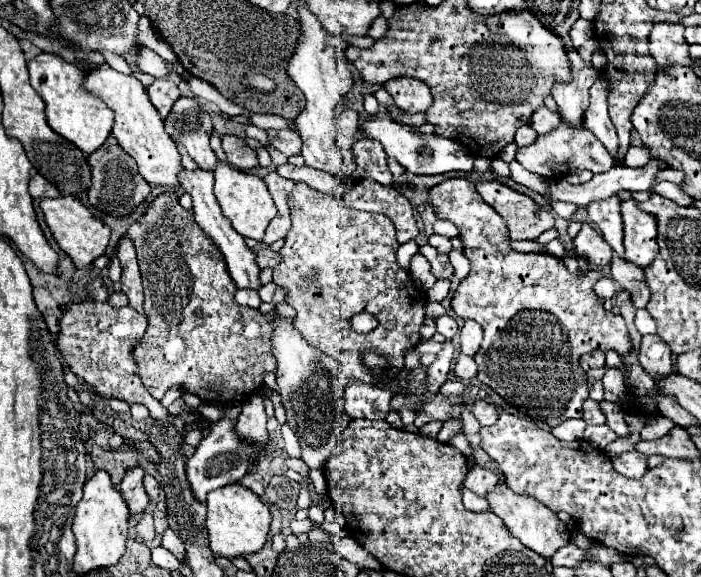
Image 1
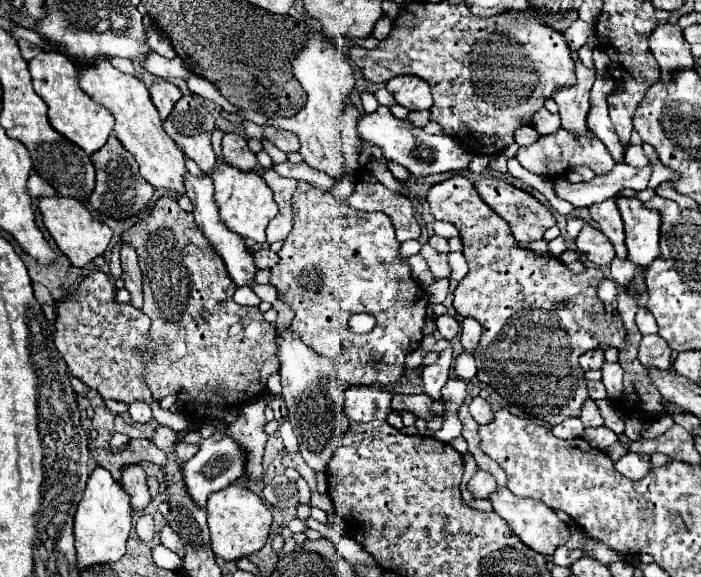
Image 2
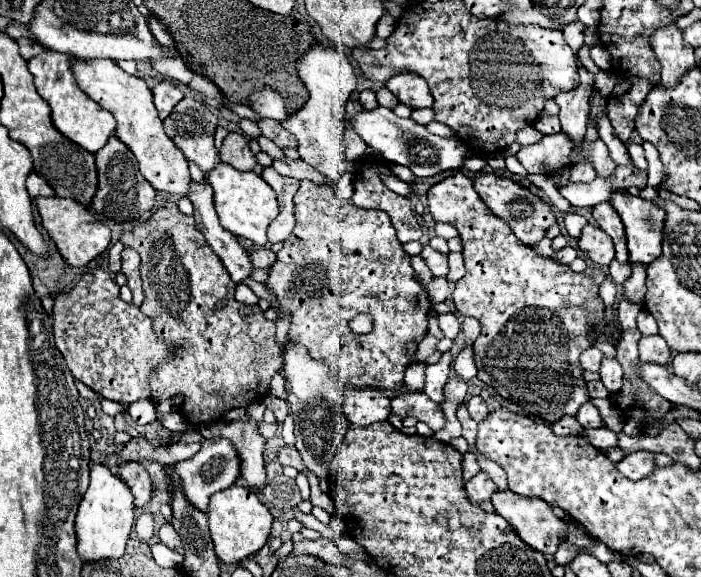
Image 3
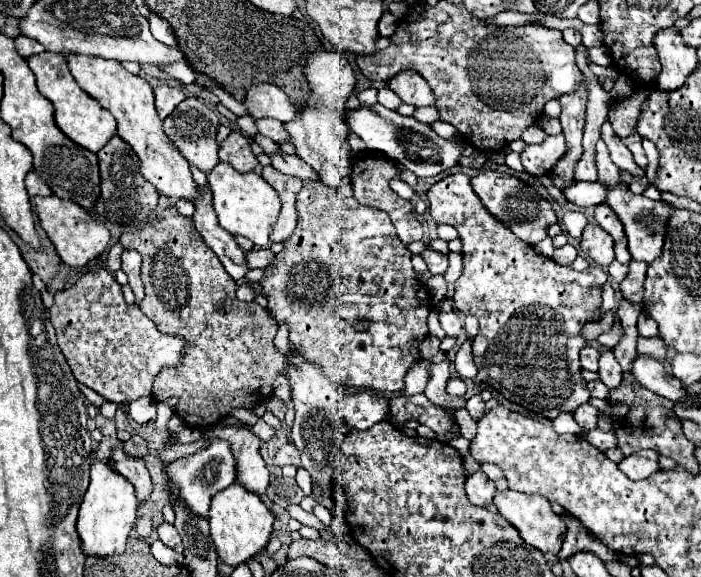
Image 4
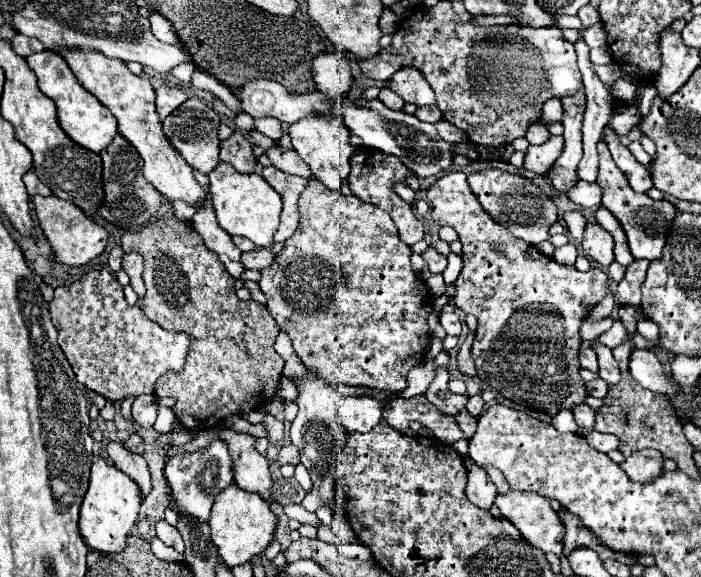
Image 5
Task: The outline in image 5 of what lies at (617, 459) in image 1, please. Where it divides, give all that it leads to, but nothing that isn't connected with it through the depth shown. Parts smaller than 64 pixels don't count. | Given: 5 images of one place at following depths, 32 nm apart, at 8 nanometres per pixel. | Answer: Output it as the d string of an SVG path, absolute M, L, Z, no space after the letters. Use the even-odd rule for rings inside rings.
M640 450L626 458L620 468L634 482L646 482L662 474L662 454L658 450Z

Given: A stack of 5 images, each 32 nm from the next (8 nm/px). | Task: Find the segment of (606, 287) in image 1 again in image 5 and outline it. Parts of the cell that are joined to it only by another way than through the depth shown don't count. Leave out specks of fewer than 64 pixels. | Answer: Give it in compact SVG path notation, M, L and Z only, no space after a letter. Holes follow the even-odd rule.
M608 291L607 295L604 297L604 300L594 308L592 316L588 318L588 322L600 322L602 318L606 318L608 314L612 314L612 310L616 306L614 301L613 292Z

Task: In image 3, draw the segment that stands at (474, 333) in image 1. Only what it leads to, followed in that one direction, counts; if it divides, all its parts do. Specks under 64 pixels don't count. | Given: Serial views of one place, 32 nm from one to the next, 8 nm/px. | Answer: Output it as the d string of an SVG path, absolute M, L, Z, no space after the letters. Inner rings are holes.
M464 318L462 322L462 334L464 334L464 344L466 346L474 346L478 334L480 334L480 324L476 318Z

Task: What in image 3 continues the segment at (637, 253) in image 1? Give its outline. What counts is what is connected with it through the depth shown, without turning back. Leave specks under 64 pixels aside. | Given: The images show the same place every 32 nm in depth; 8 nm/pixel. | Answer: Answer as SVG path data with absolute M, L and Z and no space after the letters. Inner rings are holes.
M614 192L610 202L624 222L630 262L648 266L660 256L664 210L624 192Z

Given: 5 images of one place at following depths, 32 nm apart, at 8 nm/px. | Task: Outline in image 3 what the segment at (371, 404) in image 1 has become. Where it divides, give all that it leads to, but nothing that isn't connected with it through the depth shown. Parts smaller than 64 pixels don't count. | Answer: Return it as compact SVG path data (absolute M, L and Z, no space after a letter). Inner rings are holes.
M350 388L344 392L342 410L352 424L368 426L390 416L390 396L378 388Z

